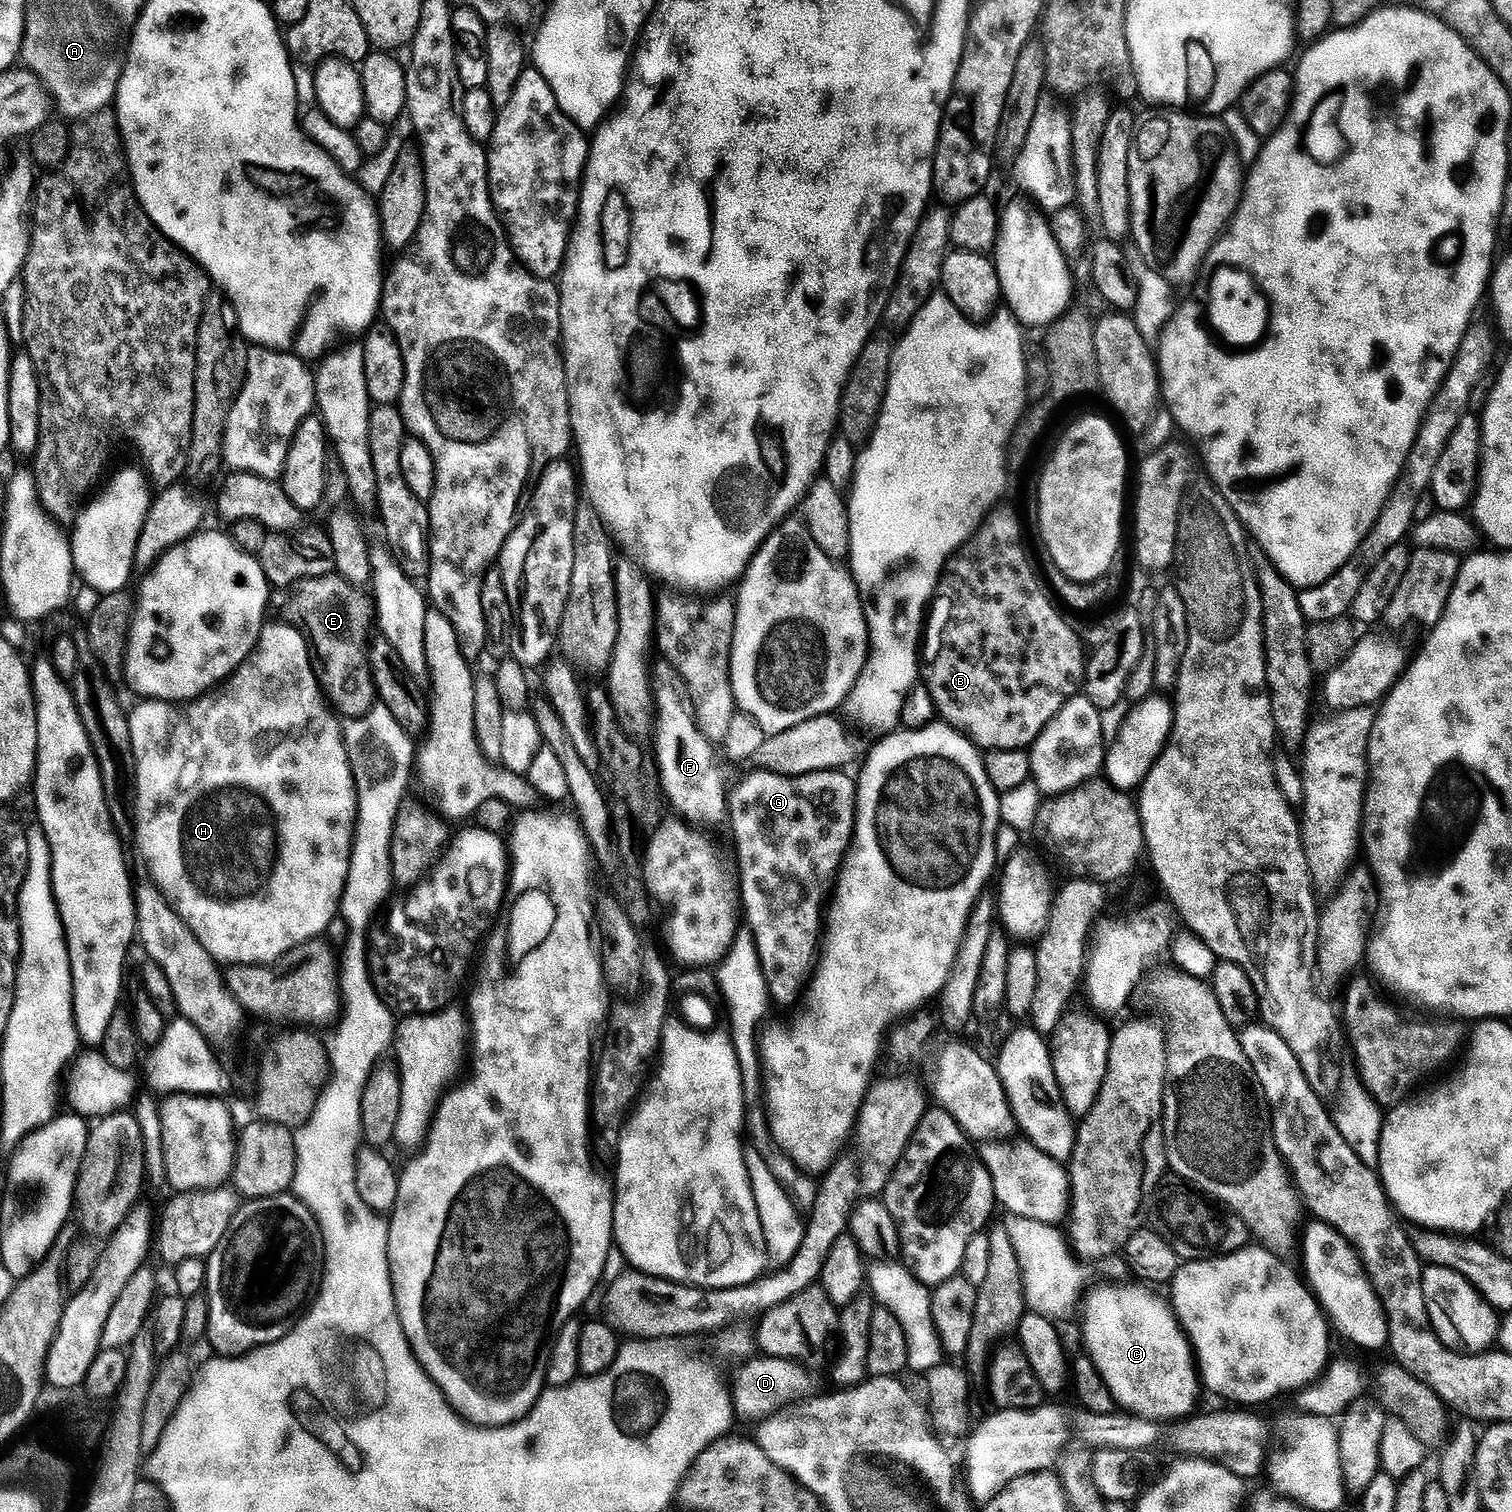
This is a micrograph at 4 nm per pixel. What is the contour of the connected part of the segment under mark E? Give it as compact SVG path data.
M339 574L322 577L310 577L299 580L291 589L292 597L288 600L290 623L300 629L312 653L316 678L320 688L324 691L324 699L341 717L355 718L365 716L377 703L378 695L375 678L368 659L369 645L364 638L364 626L374 620L374 604L361 589L355 588L350 582L343 580Z

